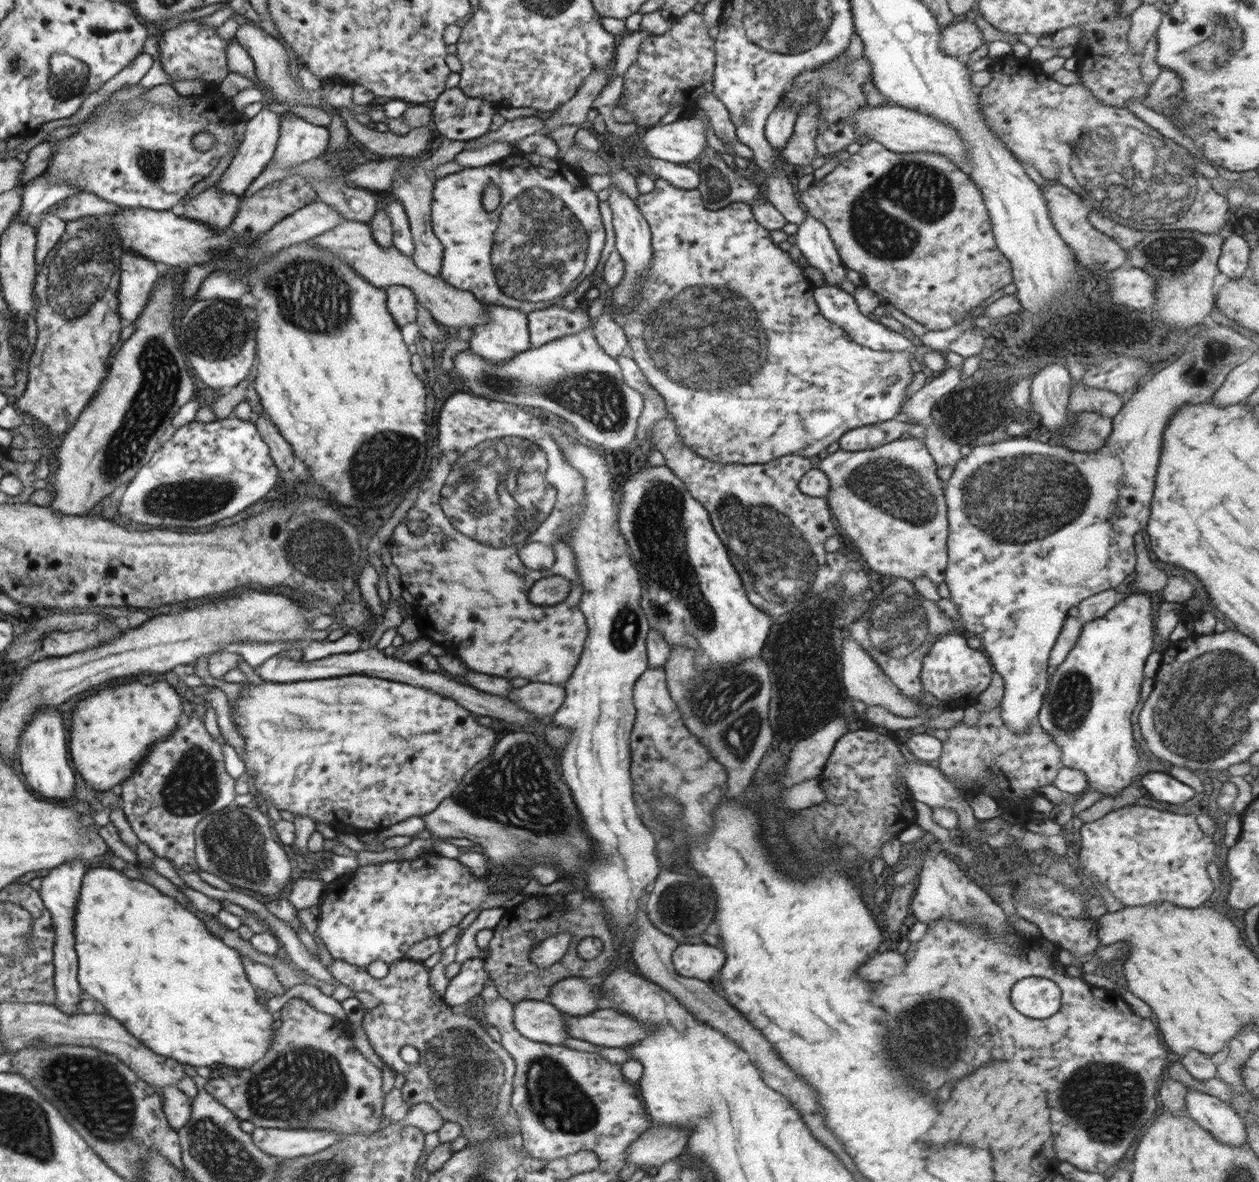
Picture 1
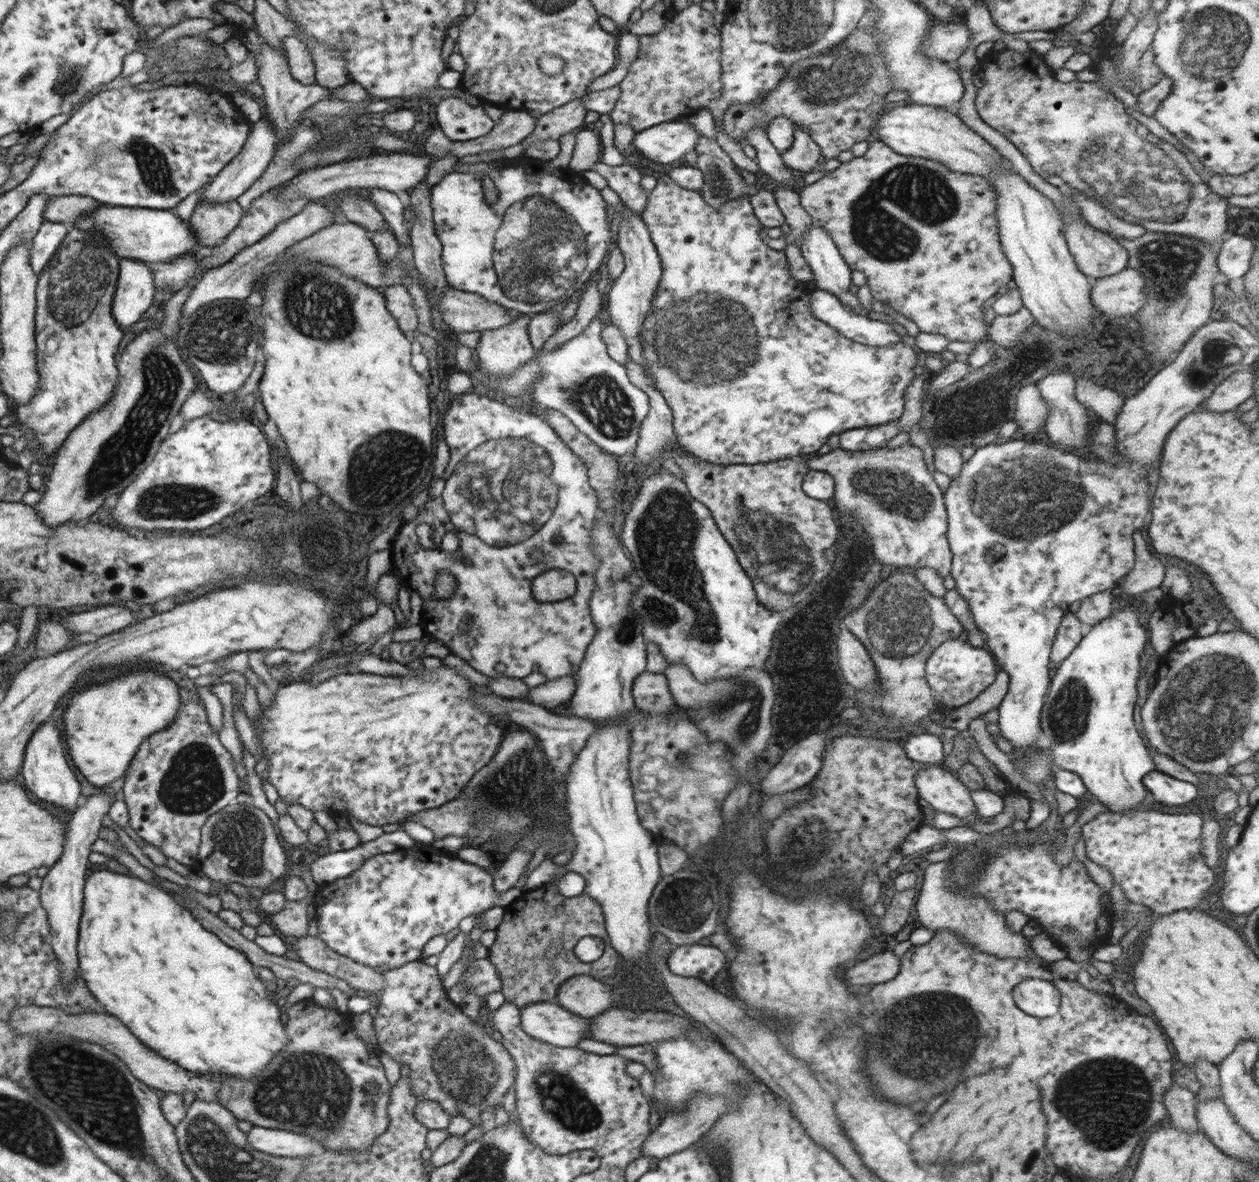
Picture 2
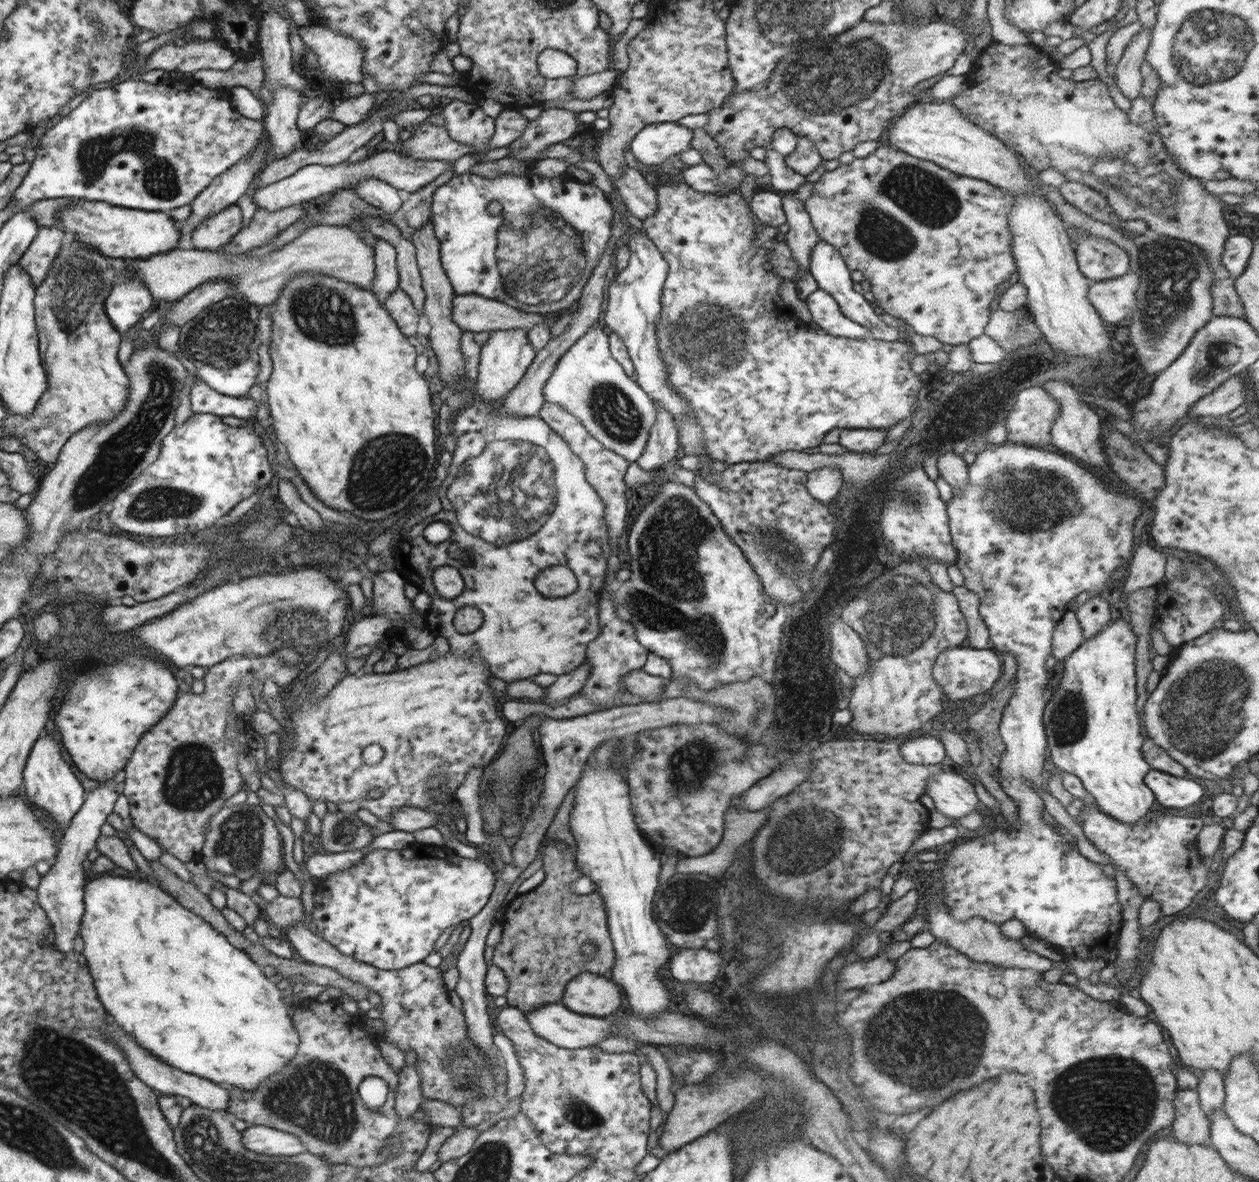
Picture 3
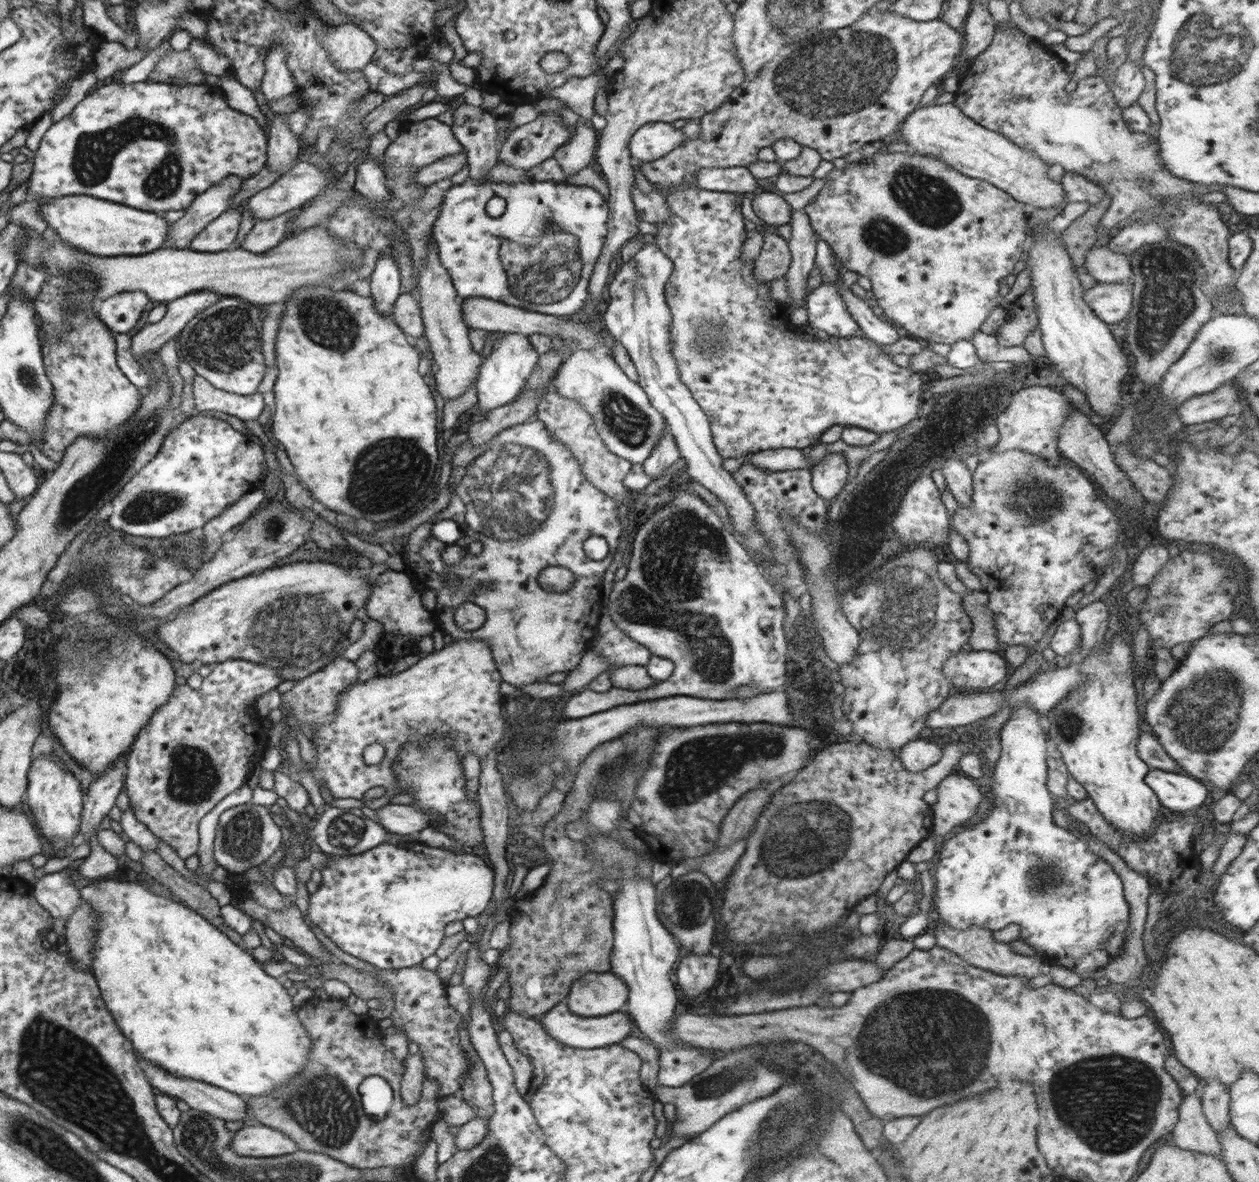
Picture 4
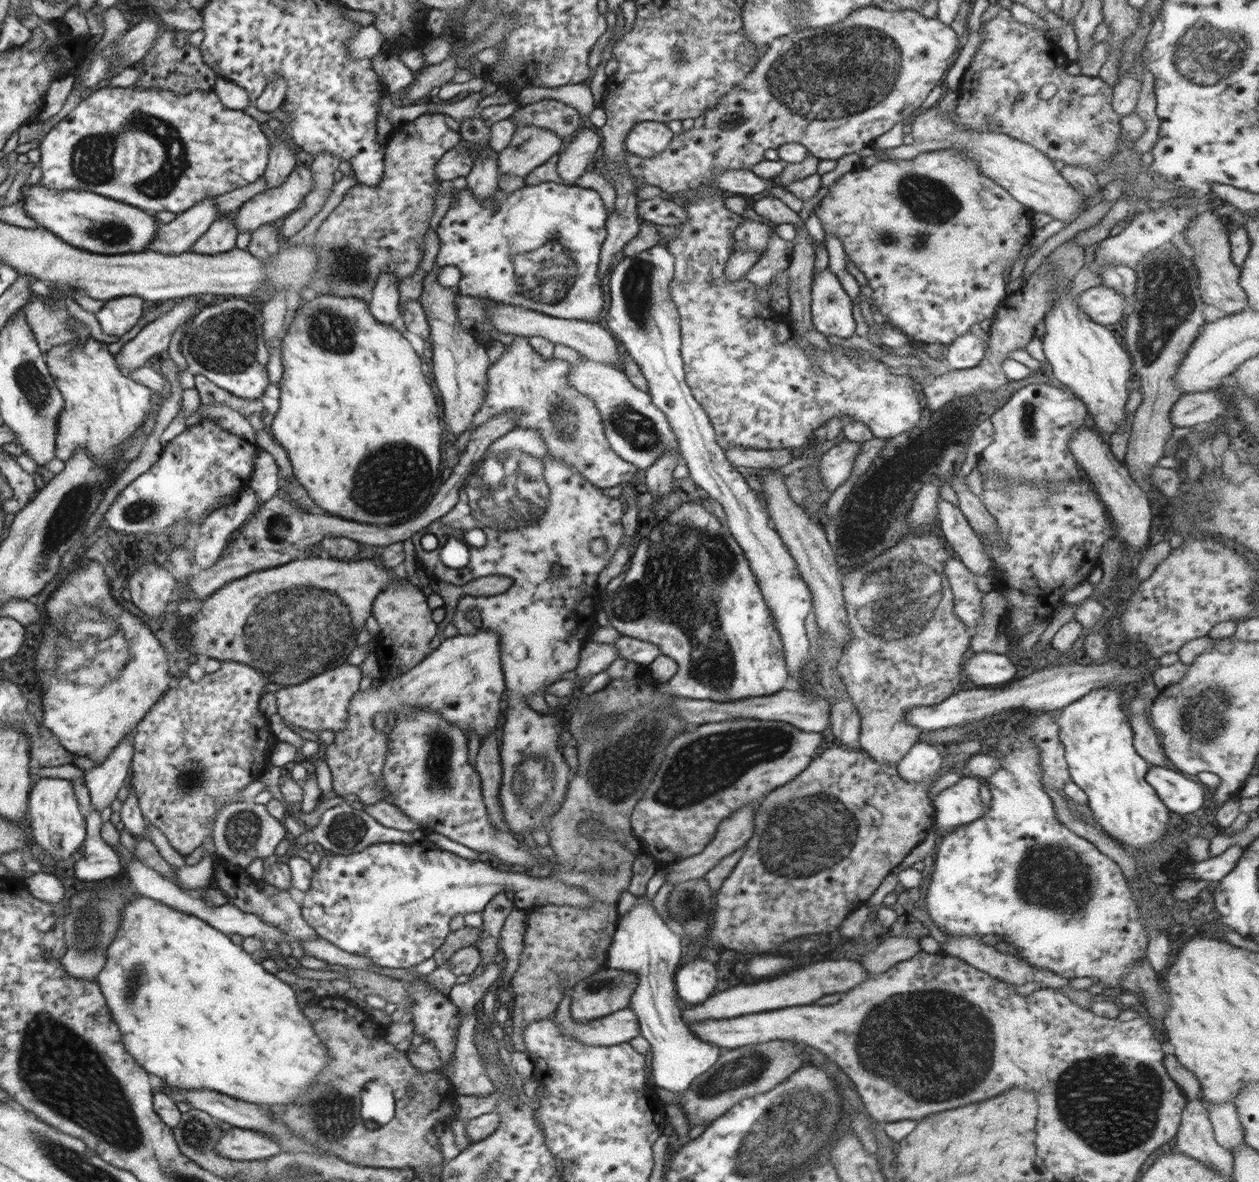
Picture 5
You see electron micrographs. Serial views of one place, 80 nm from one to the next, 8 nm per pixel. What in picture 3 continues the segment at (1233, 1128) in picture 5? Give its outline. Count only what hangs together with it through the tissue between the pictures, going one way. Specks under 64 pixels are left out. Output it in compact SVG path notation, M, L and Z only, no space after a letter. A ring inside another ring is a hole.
M1204 1069L1196 1091L1199 1094L1202 1110L1210 1116L1214 1111L1223 1109L1225 1086L1223 1077L1216 1069Z

